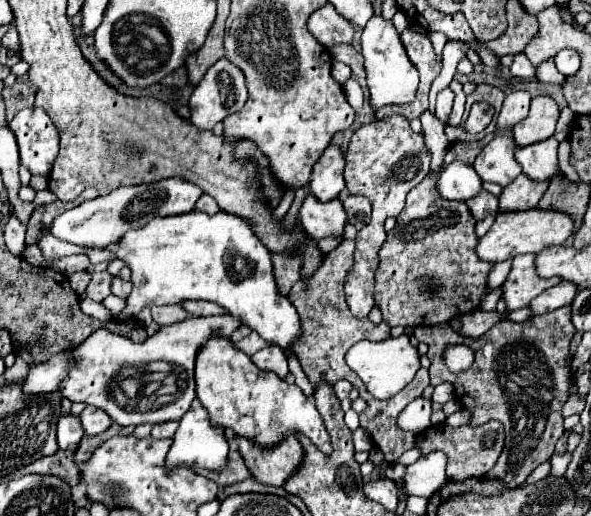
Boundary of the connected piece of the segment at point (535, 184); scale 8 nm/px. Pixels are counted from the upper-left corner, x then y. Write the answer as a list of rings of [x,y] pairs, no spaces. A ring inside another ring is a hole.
[[[519,175],[511,185],[503,189],[503,195],[499,195],[499,209],[501,211],[531,209],[545,195],[547,187],[549,181],[535,181],[529,179],[527,175]]]

